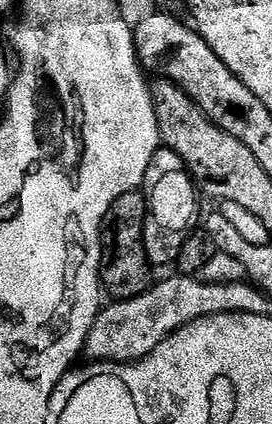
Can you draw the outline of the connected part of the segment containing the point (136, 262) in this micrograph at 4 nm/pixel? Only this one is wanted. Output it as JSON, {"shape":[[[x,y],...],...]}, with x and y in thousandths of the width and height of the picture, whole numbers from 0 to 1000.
{"shape":[[[504,450],[434,467],[368,528],[368,677],[393,698],[397,691],[412,698],[415,712],[467,710],[533,679],[529,660],[551,642],[544,608],[529,601],[529,552],[544,519],[544,479],[529,472],[526,453]]]}

